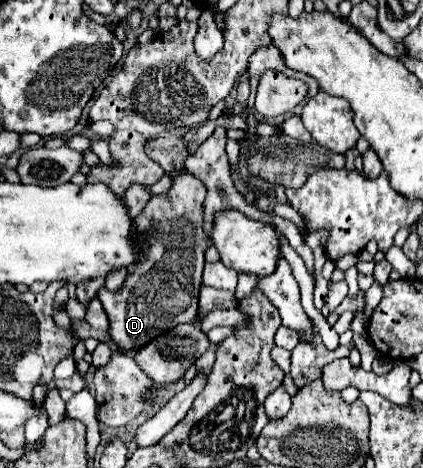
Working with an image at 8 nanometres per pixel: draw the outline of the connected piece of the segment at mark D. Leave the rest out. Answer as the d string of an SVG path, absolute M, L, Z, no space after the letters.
M182 172L166 194L150 198L146 208L132 220L132 238L142 246L142 256L128 268L122 288L114 294L104 286L98 300L110 322L110 338L124 352L136 352L156 336L178 324L198 324L198 290L202 286L204 252L212 240L204 234L202 204L206 186L190 172Z

